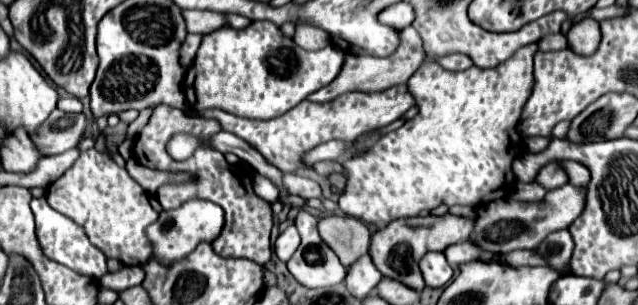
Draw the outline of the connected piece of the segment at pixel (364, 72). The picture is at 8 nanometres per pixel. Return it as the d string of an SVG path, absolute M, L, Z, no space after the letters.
M407 26L401 30L401 48L397 48L397 52L393 56L375 58L375 56L349 54L341 76L337 76L337 80L333 80L333 84L329 84L329 88L321 88L321 92L313 92L313 96L309 96L309 100L311 102L329 102L347 92L383 92L385 88L407 84L407 80L413 76L413 72L417 72L417 68L421 68L425 58L427 58L427 54L425 54L419 32L413 26Z

